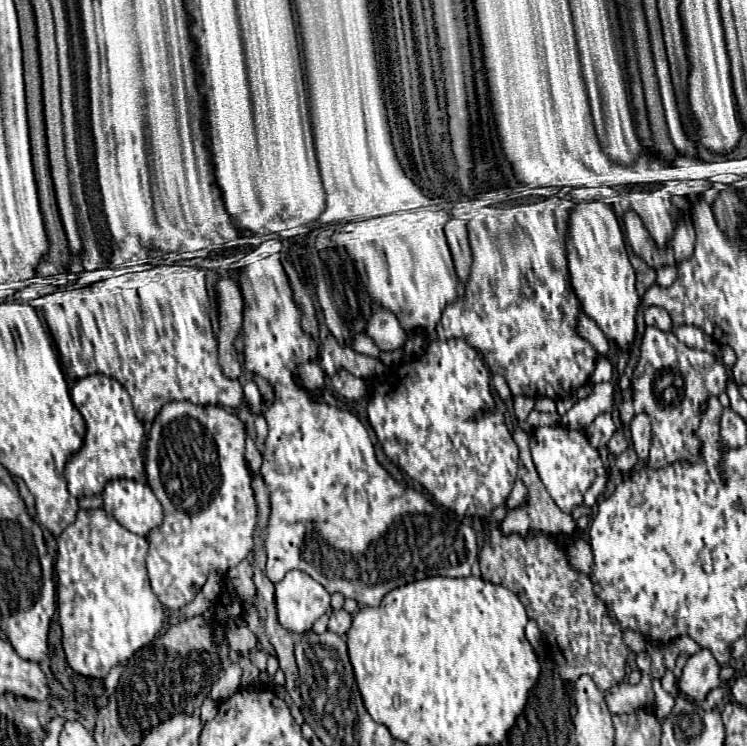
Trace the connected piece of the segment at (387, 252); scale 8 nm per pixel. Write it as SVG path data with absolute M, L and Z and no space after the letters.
M403 209L391 215L361 219L361 221L348 221L335 229L333 241L343 245L347 253L355 259L355 265L371 293L373 301L381 307L393 311L405 331L411 329L425 329L427 333L435 331L435 325L441 319L441 313L447 305L457 299L457 275L453 269L453 259L447 247L447 239L443 233L445 223L451 215L444 211L431 211L422 209Z

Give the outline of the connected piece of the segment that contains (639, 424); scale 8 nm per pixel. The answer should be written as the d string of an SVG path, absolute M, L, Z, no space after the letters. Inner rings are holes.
M645 413L635 415L629 429L631 429L633 447L639 455L639 459L647 461L647 453L649 453L649 447L651 447L651 421L649 421L649 417Z

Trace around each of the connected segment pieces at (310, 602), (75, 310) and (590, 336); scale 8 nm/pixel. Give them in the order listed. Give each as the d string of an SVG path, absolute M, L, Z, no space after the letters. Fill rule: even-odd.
M289 571L283 581L275 585L275 601L279 623L295 633L305 633L327 611L331 593L311 575L303 571Z
M161 265L83 289L49 293L29 305L37 309L55 335L65 373L69 377L73 373L77 379L95 373L117 379L131 395L135 413L147 427L169 401L245 405L243 387L239 381L225 379L217 363L217 337L211 327L203 269ZM63 329L67 335L61 335Z
M579 309L579 335L583 335L583 339L587 339L599 355L609 355L609 341L597 323L583 313L583 309Z

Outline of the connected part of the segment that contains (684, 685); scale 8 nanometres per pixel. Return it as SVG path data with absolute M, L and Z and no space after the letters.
M701 649L691 655L683 667L679 689L693 701L703 701L709 691L721 687L721 665L715 661L711 651Z

